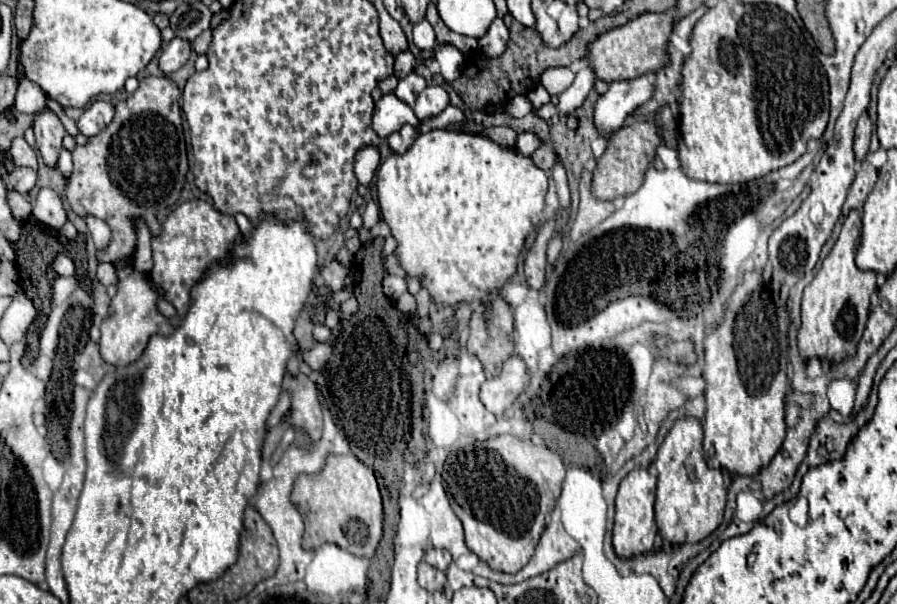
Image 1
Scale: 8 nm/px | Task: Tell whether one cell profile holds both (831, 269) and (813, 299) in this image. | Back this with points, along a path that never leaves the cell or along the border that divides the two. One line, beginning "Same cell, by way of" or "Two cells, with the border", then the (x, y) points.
Same cell, by way of (821, 284)

